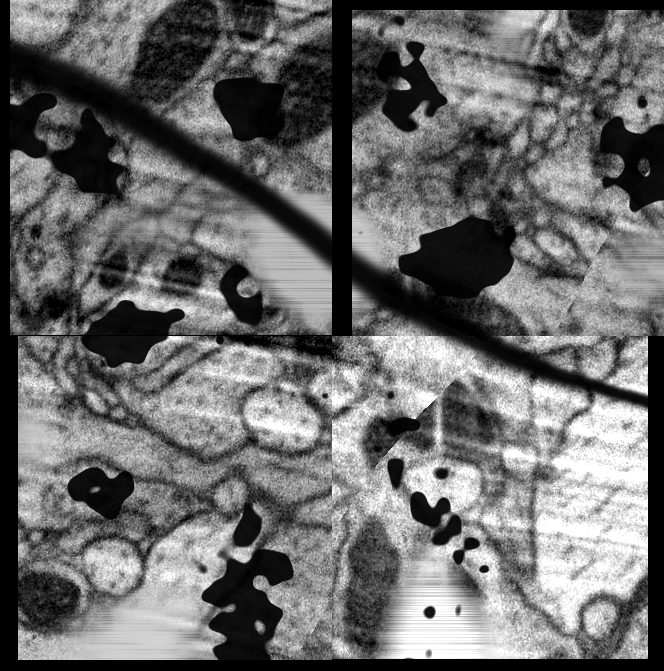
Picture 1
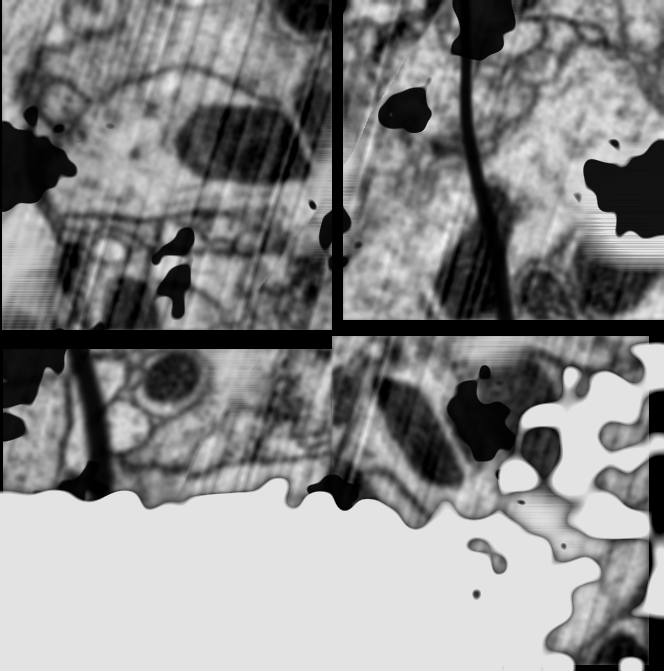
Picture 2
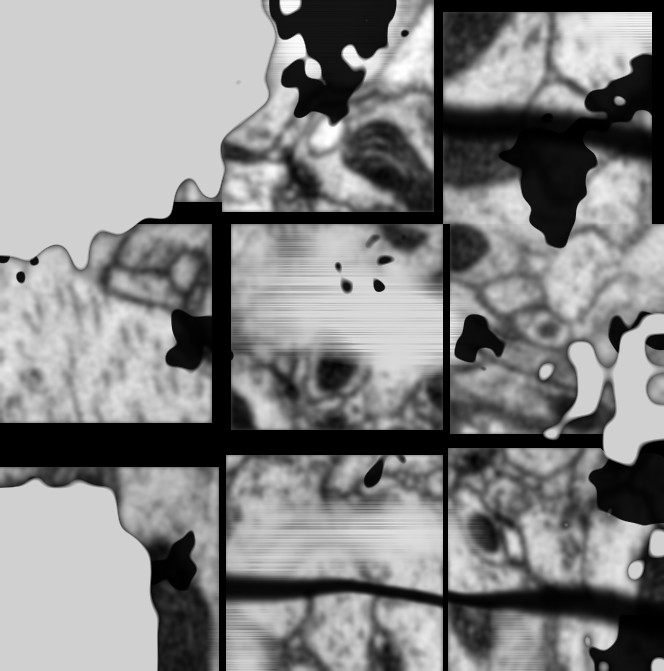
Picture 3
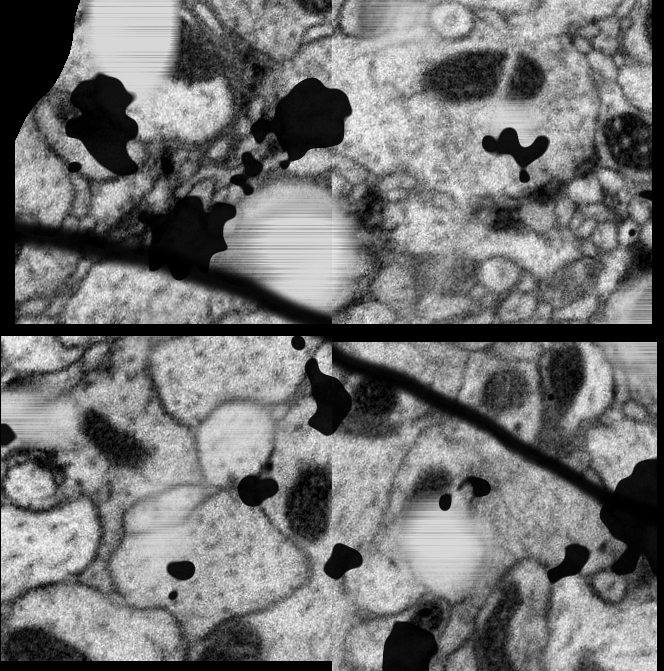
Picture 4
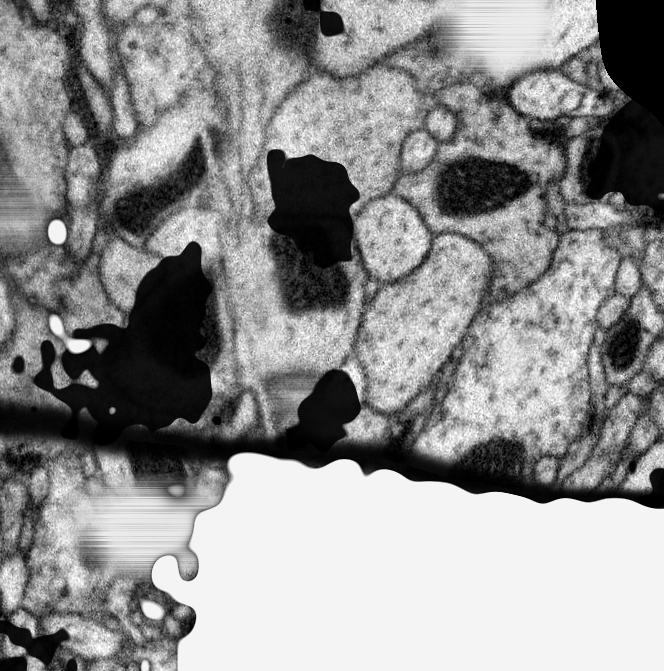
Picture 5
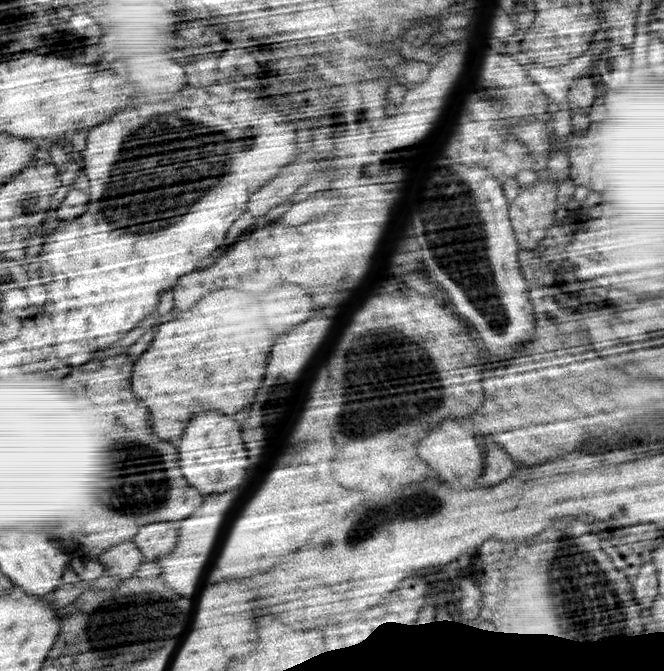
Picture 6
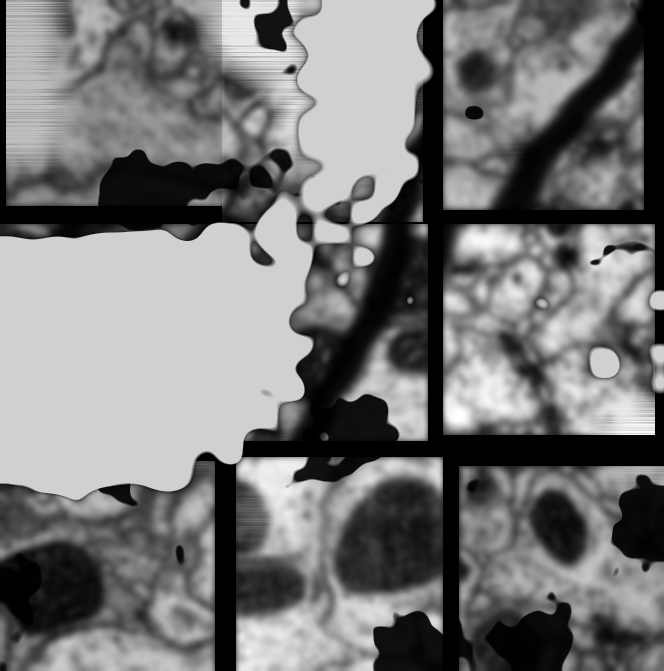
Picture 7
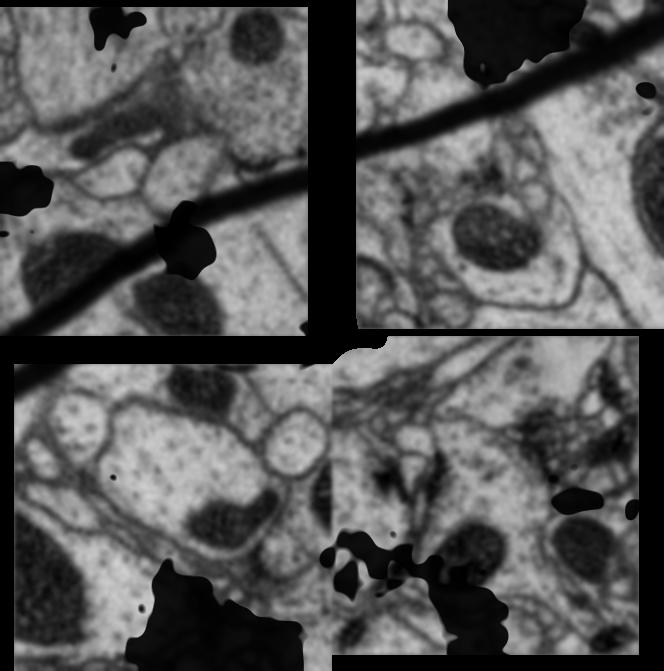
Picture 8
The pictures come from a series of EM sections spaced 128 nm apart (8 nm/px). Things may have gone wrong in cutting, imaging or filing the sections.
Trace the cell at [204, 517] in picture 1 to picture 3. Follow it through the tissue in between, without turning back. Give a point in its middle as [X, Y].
[592, 43]

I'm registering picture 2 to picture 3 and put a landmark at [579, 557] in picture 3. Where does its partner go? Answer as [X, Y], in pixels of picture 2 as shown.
[663, 11]

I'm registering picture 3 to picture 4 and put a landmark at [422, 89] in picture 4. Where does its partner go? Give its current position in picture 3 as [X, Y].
[169, 615]

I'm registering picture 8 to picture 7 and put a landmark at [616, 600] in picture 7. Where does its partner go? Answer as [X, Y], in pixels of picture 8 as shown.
[499, 488]

